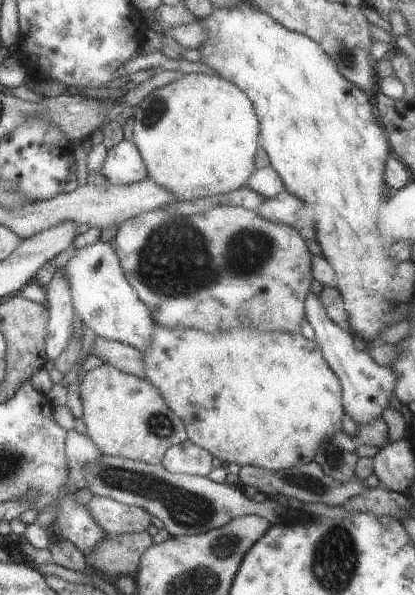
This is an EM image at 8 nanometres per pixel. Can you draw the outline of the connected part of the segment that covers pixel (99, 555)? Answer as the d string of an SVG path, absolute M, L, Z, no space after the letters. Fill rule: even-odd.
M142 532L105 535L95 544L90 554L84 555L84 561L93 570L111 576L134 575L138 571L139 556L151 544L151 536Z

